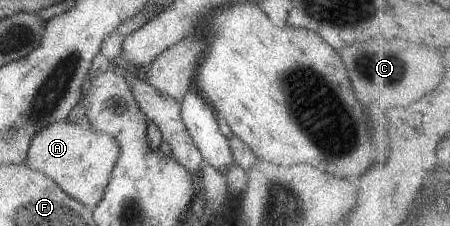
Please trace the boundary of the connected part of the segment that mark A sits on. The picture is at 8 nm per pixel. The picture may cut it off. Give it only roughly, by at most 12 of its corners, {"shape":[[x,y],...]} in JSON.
{"shape":[[59,120],[32,137],[24,165],[92,209],[115,138]]}

